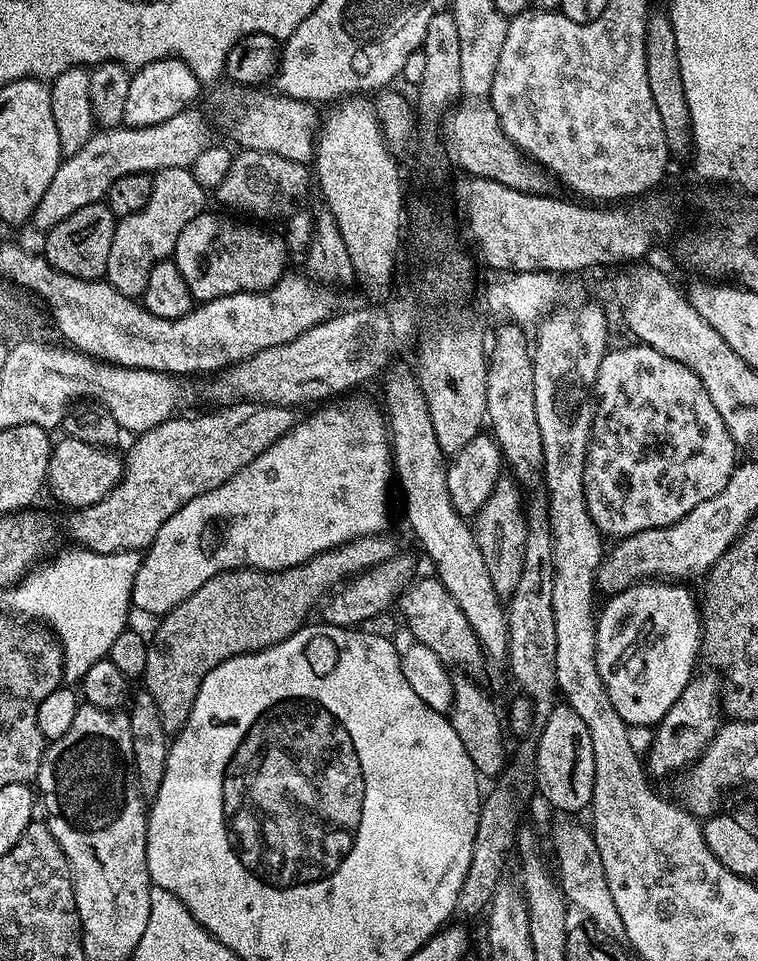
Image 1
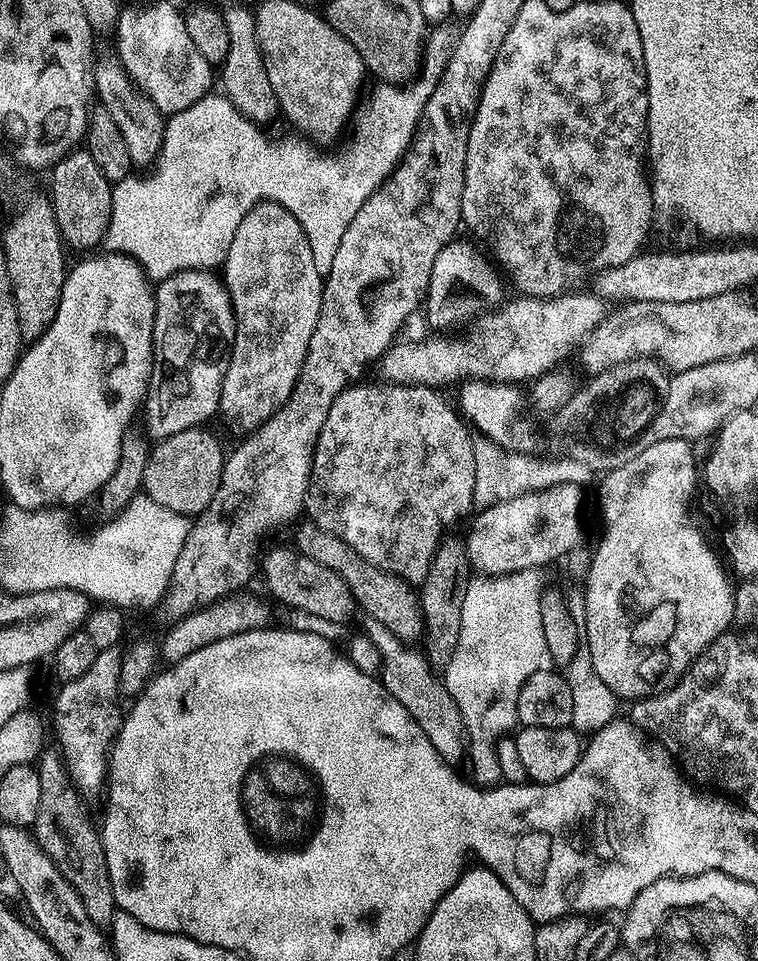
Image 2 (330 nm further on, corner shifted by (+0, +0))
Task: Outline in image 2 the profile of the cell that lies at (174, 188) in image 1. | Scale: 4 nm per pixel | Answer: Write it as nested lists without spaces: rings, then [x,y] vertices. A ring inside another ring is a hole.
[[[116,54],[95,57],[92,65],[92,83],[95,99],[101,107],[109,111],[110,118],[114,118],[114,126],[118,126],[122,139],[126,141],[126,147],[130,149],[133,165],[151,166],[155,164],[156,157],[162,150],[166,123],[164,113],[160,112],[158,106],[154,106],[154,102],[150,102],[150,98],[136,85]]]

